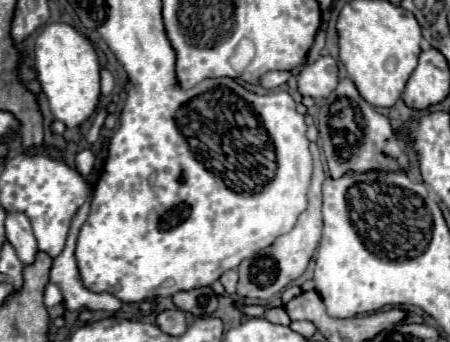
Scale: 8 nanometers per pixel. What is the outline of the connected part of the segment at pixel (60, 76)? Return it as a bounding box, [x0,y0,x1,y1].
[34,24,100,126]

